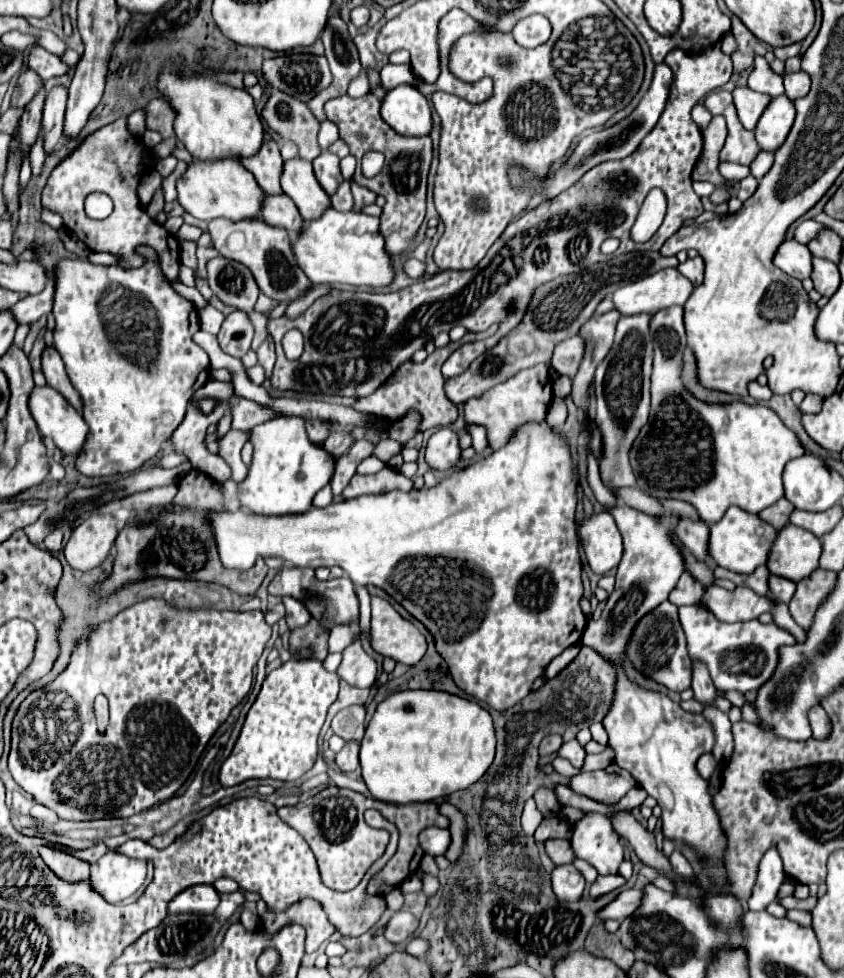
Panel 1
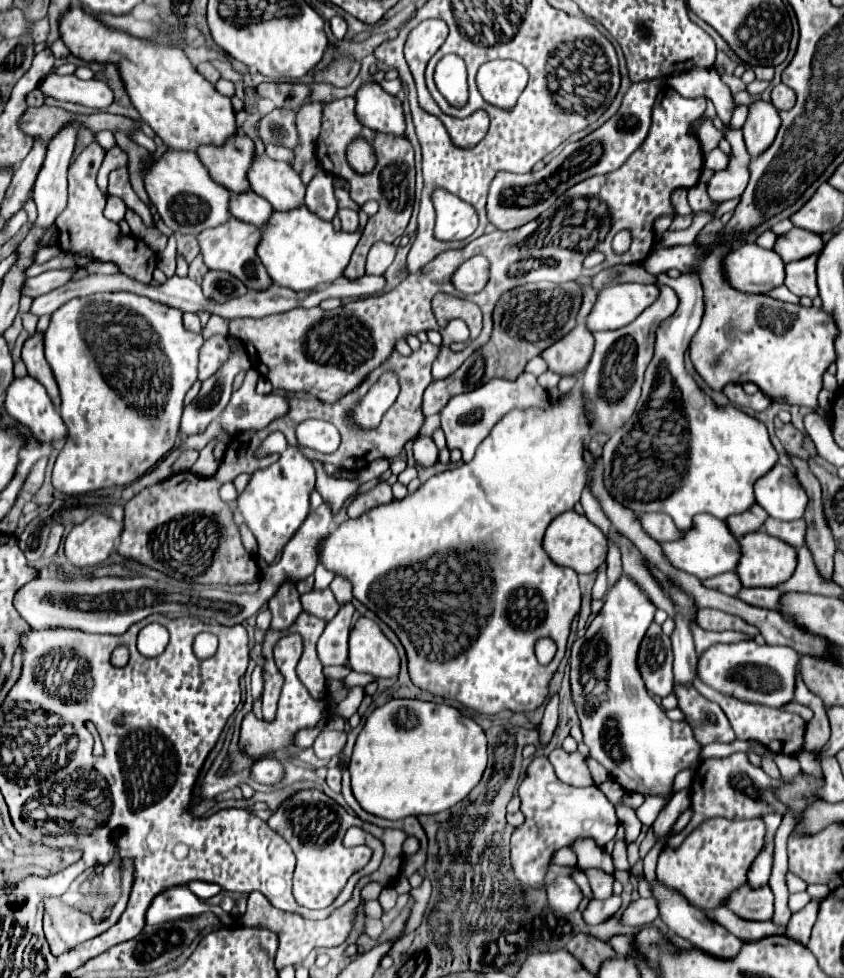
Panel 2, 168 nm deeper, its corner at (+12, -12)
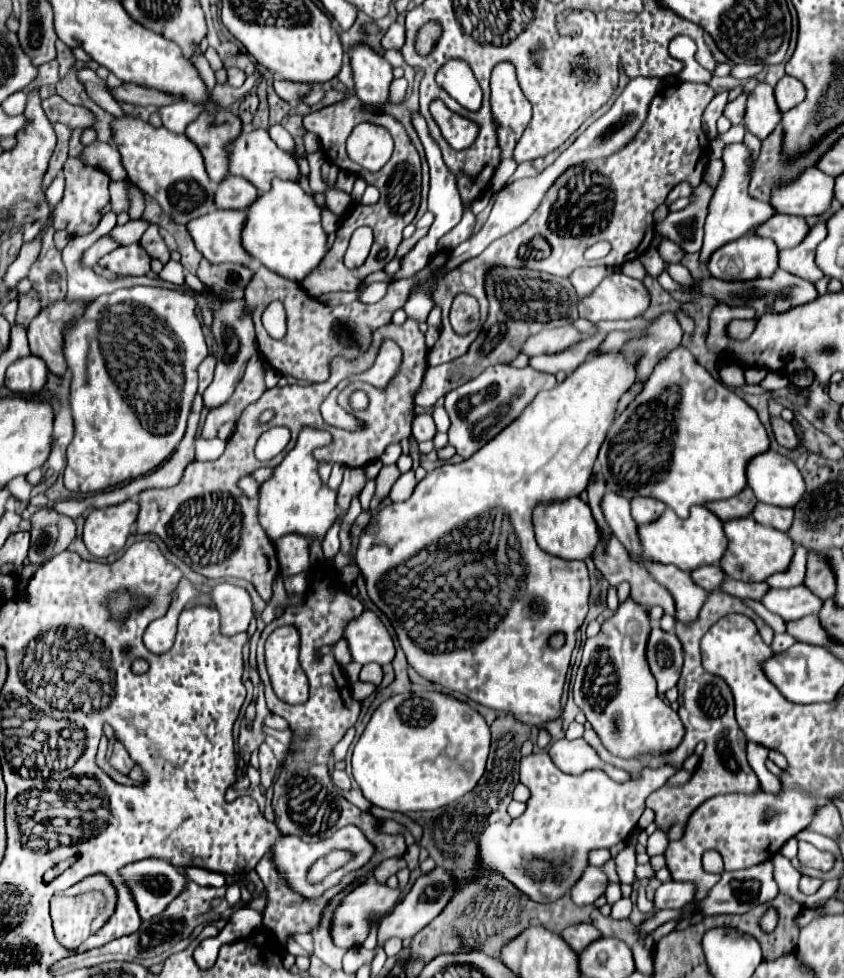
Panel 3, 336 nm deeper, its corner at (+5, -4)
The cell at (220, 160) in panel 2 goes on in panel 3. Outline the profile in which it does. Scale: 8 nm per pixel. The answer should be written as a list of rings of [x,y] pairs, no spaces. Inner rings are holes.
[[[229,110],[201,112],[187,128],[185,136],[199,148],[205,160],[205,170],[213,184],[219,184],[227,176],[227,142],[239,136],[241,120]]]

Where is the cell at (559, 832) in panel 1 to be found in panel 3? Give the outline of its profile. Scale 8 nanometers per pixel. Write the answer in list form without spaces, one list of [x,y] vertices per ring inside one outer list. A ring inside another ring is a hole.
[[[608,849],[593,850],[589,853],[589,866],[601,868],[610,859],[612,855]]]

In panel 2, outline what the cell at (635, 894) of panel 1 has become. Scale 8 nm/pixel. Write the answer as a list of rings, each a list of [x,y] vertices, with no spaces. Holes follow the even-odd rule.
[[[640,898],[636,902],[630,902],[630,906],[622,912],[620,924],[640,928],[644,924],[650,924],[658,918],[658,904],[654,898]]]

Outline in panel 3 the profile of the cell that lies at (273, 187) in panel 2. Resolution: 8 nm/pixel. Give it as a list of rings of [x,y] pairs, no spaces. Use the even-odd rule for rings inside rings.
[[[255,128],[249,132],[241,132],[241,136],[237,136],[237,140],[233,140],[233,144],[229,144],[229,174],[235,176],[243,176],[245,180],[249,180],[257,190],[267,192],[271,188],[271,180],[273,178],[281,178],[281,180],[297,180],[299,176],[299,166],[295,162],[295,158],[281,150],[267,134],[267,130],[263,128]]]

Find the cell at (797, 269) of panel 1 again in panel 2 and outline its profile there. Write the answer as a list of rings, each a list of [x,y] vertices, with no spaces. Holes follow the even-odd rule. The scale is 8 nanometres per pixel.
[[[750,242],[730,252],[730,256],[726,256],[724,260],[724,268],[730,284],[742,292],[770,292],[770,288],[782,286],[786,278],[782,258],[774,250],[764,250],[764,248],[758,248],[758,244],[750,244]]]

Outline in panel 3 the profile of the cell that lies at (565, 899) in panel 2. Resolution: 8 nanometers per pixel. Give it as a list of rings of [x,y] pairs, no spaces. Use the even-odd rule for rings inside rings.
[[[589,866],[581,880],[571,888],[571,898],[575,904],[583,906],[583,904],[593,904],[599,896],[605,894],[605,888],[607,888],[609,880],[607,880],[607,874],[597,868],[597,866]]]

